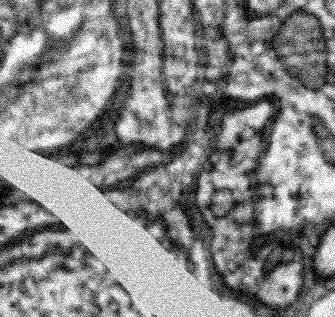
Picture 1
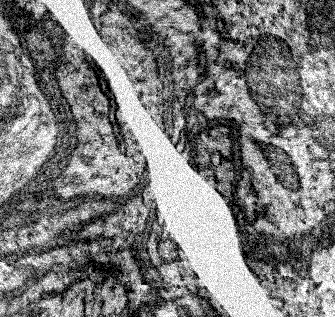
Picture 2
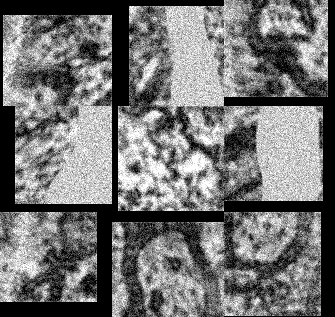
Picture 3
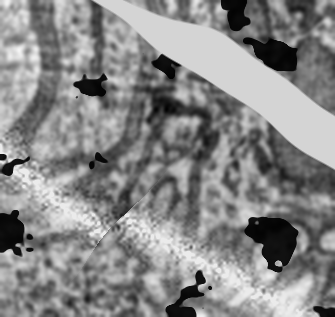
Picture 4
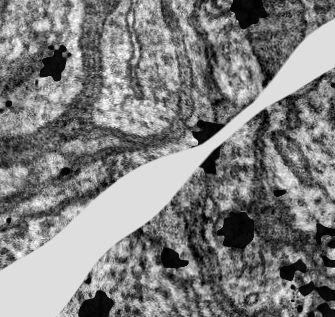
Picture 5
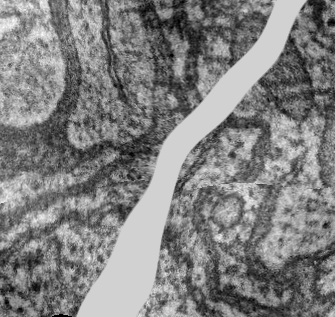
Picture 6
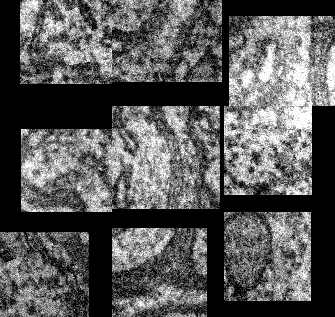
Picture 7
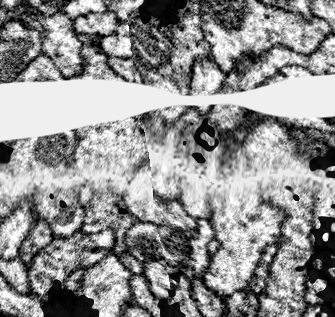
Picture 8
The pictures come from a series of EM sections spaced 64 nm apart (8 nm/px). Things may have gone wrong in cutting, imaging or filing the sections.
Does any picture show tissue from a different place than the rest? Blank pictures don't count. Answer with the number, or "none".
8

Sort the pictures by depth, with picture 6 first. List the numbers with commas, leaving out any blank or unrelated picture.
6, 4, 1, 2, 5, 7, 3

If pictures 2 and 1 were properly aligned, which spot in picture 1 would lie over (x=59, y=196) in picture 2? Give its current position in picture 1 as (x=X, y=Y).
(x=126, y=129)

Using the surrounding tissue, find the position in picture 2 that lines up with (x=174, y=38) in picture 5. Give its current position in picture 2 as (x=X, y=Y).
(x=159, y=63)

